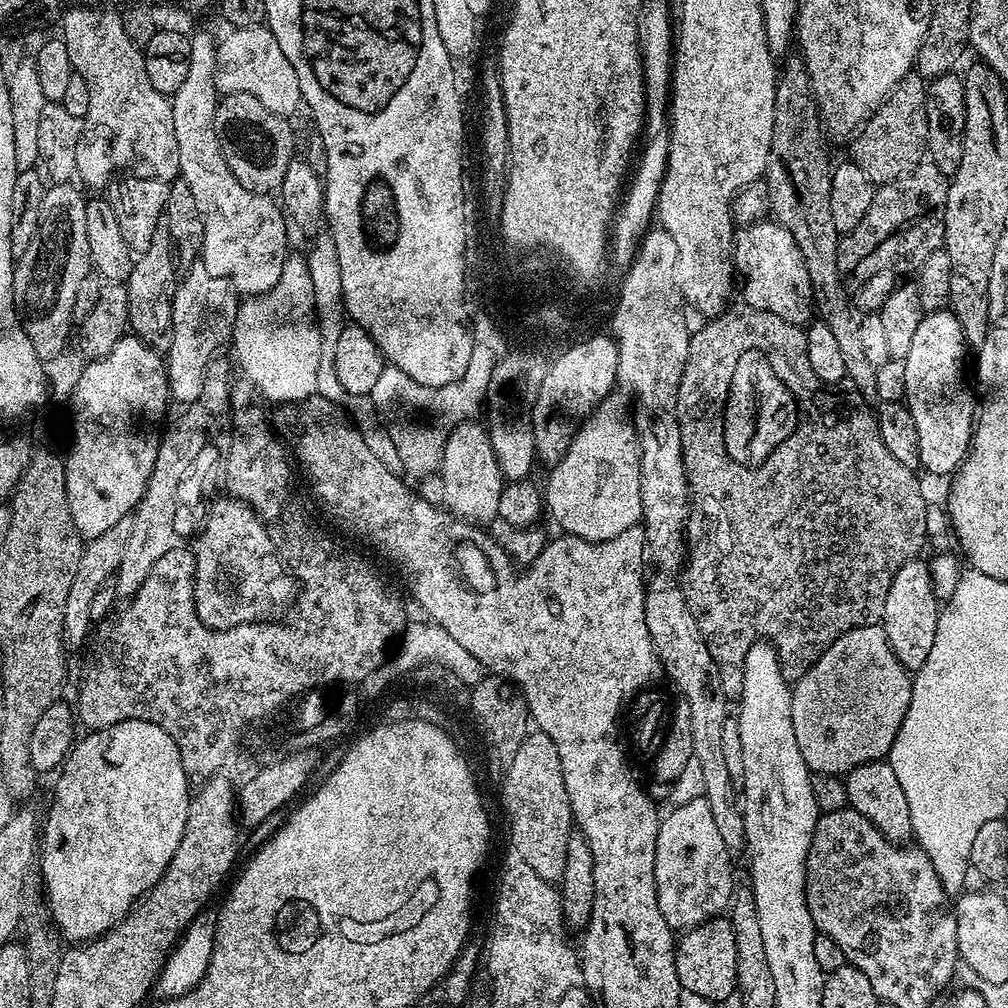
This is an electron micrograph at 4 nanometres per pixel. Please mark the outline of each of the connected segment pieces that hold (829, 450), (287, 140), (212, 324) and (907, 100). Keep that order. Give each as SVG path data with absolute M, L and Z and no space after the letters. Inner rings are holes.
M743 302L735 304L725 308L720 315L711 317L697 332L695 329L689 335L688 353L676 395L676 417L679 419L683 466L687 472L689 495L695 502L695 507L688 514L686 559L678 583L684 590L686 606L690 606L690 614L694 614L694 622L698 622L698 630L702 630L702 638L710 650L710 658L714 658L714 666L718 666L718 682L722 682L722 690L729 698L739 697L746 654L750 646L761 638L775 648L785 680L795 682L801 680L816 665L818 658L822 658L824 651L838 638L842 638L842 634L850 630L858 630L862 626L880 624L884 619L886 594L890 594L890 582L894 582L894 574L898 574L898 570L902 570L906 562L917 559L921 555L920 551L923 550L924 543L928 540L928 504L924 501L920 480L913 469L902 466L902 462L898 462L898 458L894 458L894 454L886 450L886 442L882 442L882 434L878 430L873 405L865 400L864 395L854 386L844 382L823 384L820 381L818 374L814 374L814 369L810 367L806 354L808 334L801 325L791 324L786 322L786 318L778 318L778 314L758 310ZM746 350L762 352L766 363L774 368L774 374L792 391L799 408L799 415L802 417L793 434L775 448L764 464L755 467L730 460L723 444L723 416L730 378L733 377L736 357Z
M235 92L229 96L221 95L219 97L216 109L214 110L214 134L218 138L218 146L226 158L226 166L238 178L238 182L247 192L262 192L272 194L277 191L282 182L282 174L286 174L286 166L294 158L292 152L292 128L288 125L289 121L285 117L274 114L258 102L250 94Z
M196 266L179 281L172 296L172 337L166 353L168 391L180 406L193 404L202 394L208 363L220 347L232 339L232 327L240 309L238 293L226 278L211 276L203 266Z
M915 70L908 73L900 86L881 104L872 117L851 137L851 163L856 164L879 186L894 178L902 178L925 159L926 142L926 81Z

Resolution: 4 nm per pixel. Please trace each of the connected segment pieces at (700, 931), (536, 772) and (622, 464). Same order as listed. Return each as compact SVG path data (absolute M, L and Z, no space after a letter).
M727 915L715 916L712 920L687 929L676 941L676 973L685 992L702 994L702 998L723 1002L728 995L736 992L737 970L738 950L734 950L734 926Z
M539 730L529 731L528 736L514 753L514 762L510 762L510 770L502 778L504 784L500 788L500 800L504 803L504 816L508 819L508 836L512 839L515 859L526 862L538 878L559 881L562 870L566 866L566 842L574 830L572 803L566 794L566 782L562 770L562 758L558 758L558 746L545 733Z
M613 391L579 425L570 446L549 472L542 504L561 533L602 542L641 523L640 442L629 397L623 391Z

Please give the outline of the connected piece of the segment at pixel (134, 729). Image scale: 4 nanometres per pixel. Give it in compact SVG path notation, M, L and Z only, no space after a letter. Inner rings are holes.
M145 720L118 722L81 735L56 778L56 793L48 817L42 820L38 875L44 882L44 899L61 937L68 942L87 942L122 923L170 866L170 858L174 858L174 850L178 850L186 830L190 785L174 738L162 726Z

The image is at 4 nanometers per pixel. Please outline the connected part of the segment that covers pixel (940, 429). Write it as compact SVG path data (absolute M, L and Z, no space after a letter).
M941 310L927 313L922 322L918 322L910 354L903 358L906 366L903 403L908 405L918 430L920 468L932 476L951 477L968 455L972 443L978 404L973 389L971 392L964 388L964 352L966 345L958 318L951 310Z

